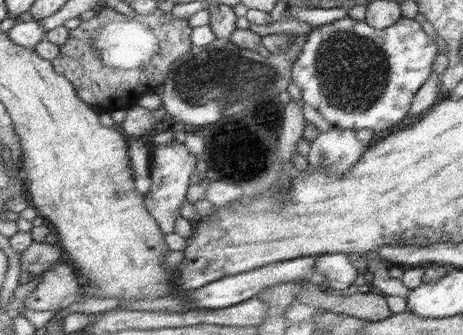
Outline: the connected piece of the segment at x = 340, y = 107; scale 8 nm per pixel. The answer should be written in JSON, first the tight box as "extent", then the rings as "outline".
{"extent":[291,17,438,136],"outline":[[[402,17],[385,29],[375,29],[363,19],[339,18],[313,28],[307,35],[303,51],[291,68],[291,83],[299,87],[302,100],[315,107],[334,127],[371,129],[380,136],[405,123],[413,98],[432,73],[431,66],[438,53],[435,41],[425,33],[419,22],[409,17]]]}

